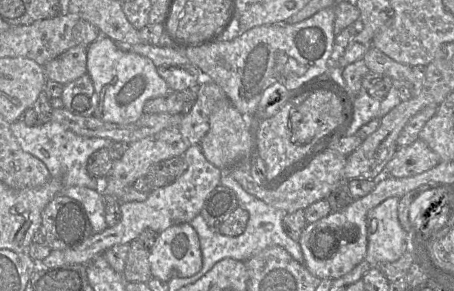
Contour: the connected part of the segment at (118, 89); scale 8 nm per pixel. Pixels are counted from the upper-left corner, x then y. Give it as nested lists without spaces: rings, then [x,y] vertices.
[[[107,36],[99,37],[88,46],[87,73],[92,79],[97,95],[94,116],[106,122],[133,123],[144,114],[143,107],[148,100],[165,96],[170,91],[149,58],[121,49]]]

